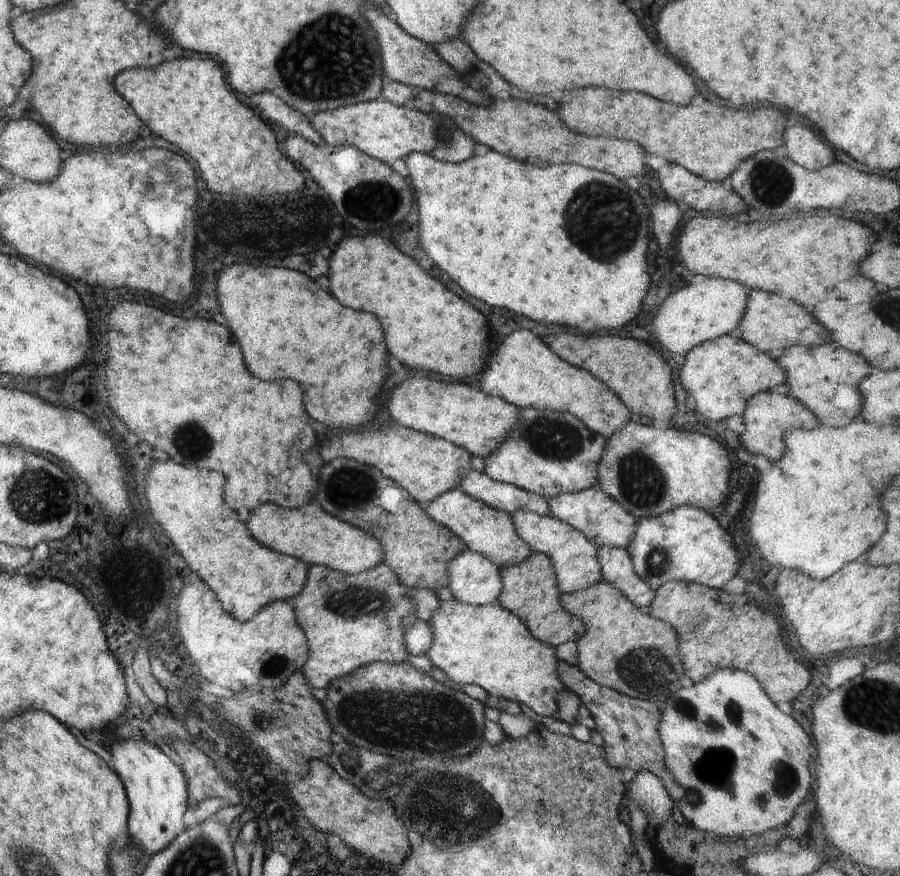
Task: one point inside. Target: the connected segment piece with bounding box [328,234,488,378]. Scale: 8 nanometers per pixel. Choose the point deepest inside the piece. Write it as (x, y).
(444, 334)

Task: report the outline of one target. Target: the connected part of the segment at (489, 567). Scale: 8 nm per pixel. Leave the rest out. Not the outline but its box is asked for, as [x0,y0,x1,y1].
[447,552,502,605]

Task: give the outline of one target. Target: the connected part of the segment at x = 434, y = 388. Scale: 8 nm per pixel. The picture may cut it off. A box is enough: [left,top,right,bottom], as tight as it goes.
[386,378,520,458]

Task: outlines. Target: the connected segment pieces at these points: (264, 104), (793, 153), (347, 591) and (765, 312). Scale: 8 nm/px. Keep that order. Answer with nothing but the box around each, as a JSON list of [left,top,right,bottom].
[[256,92,326,145],[784,126,832,170],[287,562,417,690],[737,290,830,352]]

